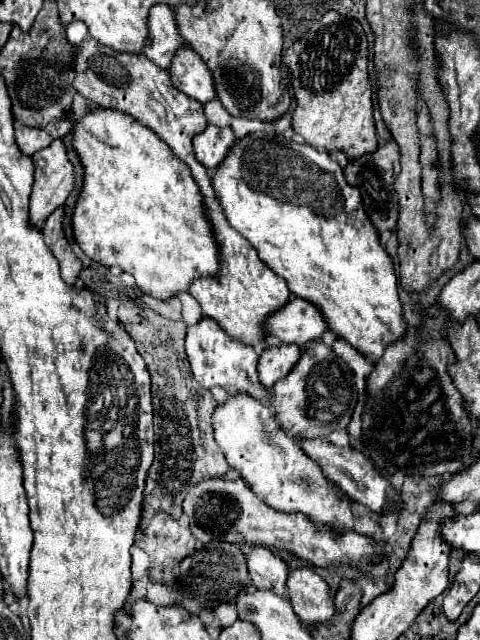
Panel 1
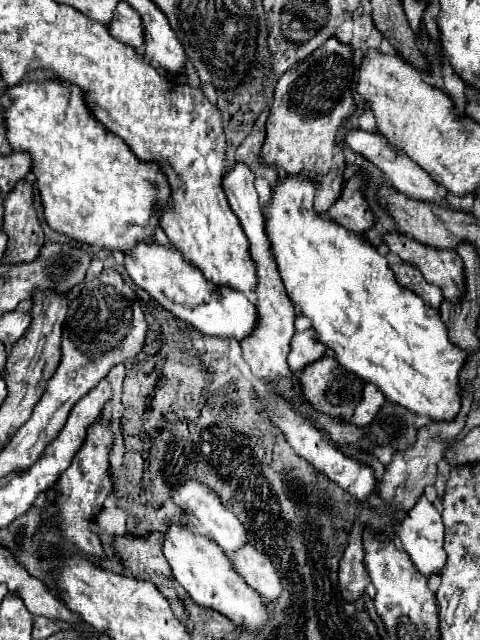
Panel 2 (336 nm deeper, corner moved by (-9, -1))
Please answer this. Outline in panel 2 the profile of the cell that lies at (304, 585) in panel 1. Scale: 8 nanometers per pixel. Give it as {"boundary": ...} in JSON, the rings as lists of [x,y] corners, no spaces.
{"boundary":[[[244,544],[240,550],[228,554],[232,568],[236,574],[244,578],[244,582],[256,590],[264,600],[276,600],[280,594],[280,576],[274,570],[272,562],[252,548],[250,544]]]}

